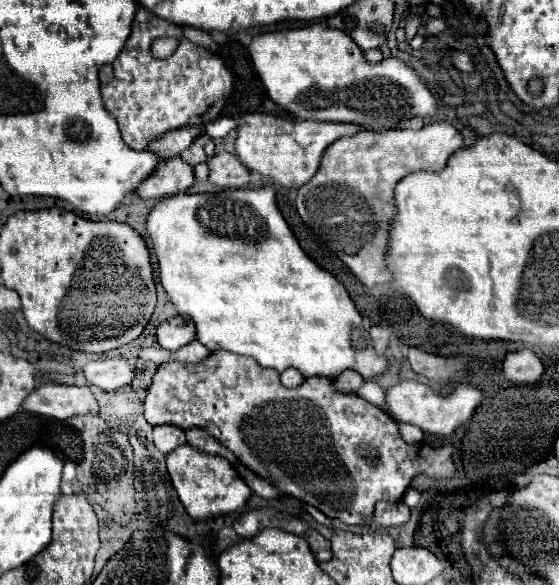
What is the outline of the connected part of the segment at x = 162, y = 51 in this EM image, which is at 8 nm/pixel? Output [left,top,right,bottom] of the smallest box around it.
[152,39,179,58]

